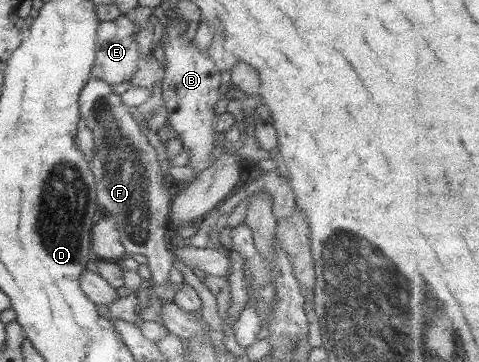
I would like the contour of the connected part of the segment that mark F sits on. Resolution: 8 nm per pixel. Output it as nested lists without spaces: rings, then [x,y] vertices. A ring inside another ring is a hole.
[[[89,77],[87,79],[87,83],[83,85],[83,89],[81,89],[78,99],[78,114],[82,119],[85,119],[85,123],[87,128],[91,130],[91,134],[93,134],[93,157],[91,157],[89,161],[91,175],[93,176],[93,183],[95,183],[95,195],[96,195],[96,204],[99,209],[101,209],[107,217],[113,218],[113,222],[115,222],[115,227],[118,231],[119,242],[123,245],[124,252],[126,255],[131,255],[133,253],[139,253],[147,260],[147,267],[151,272],[151,282],[149,284],[155,286],[169,286],[171,283],[168,281],[168,272],[172,269],[171,258],[172,255],[167,251],[169,249],[168,238],[170,234],[170,228],[168,228],[168,217],[169,217],[169,208],[170,198],[169,198],[169,186],[170,182],[168,178],[165,178],[159,172],[159,163],[157,162],[157,155],[155,154],[155,149],[149,145],[147,142],[147,138],[145,138],[145,132],[139,128],[139,123],[134,120],[128,112],[128,106],[123,105],[120,101],[120,96],[113,94],[111,92],[110,85],[101,81],[99,79],[95,79],[93,77]]]

